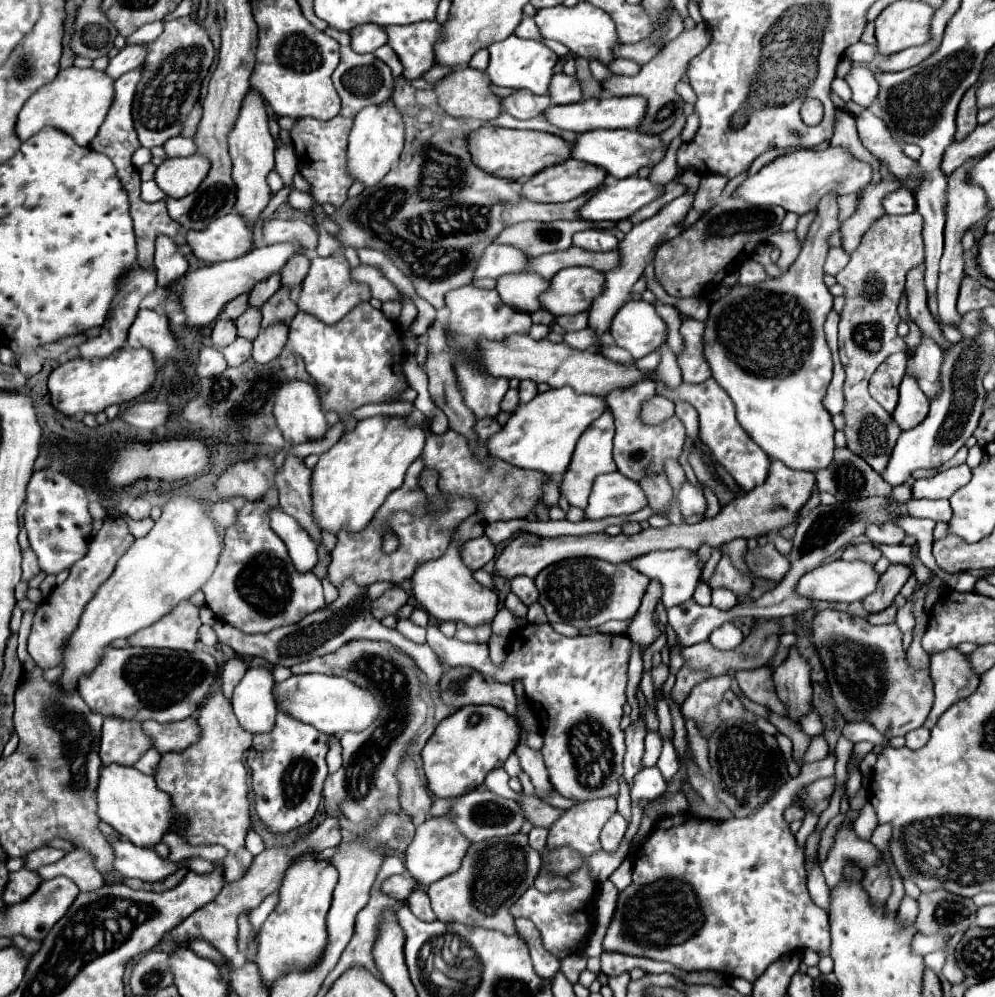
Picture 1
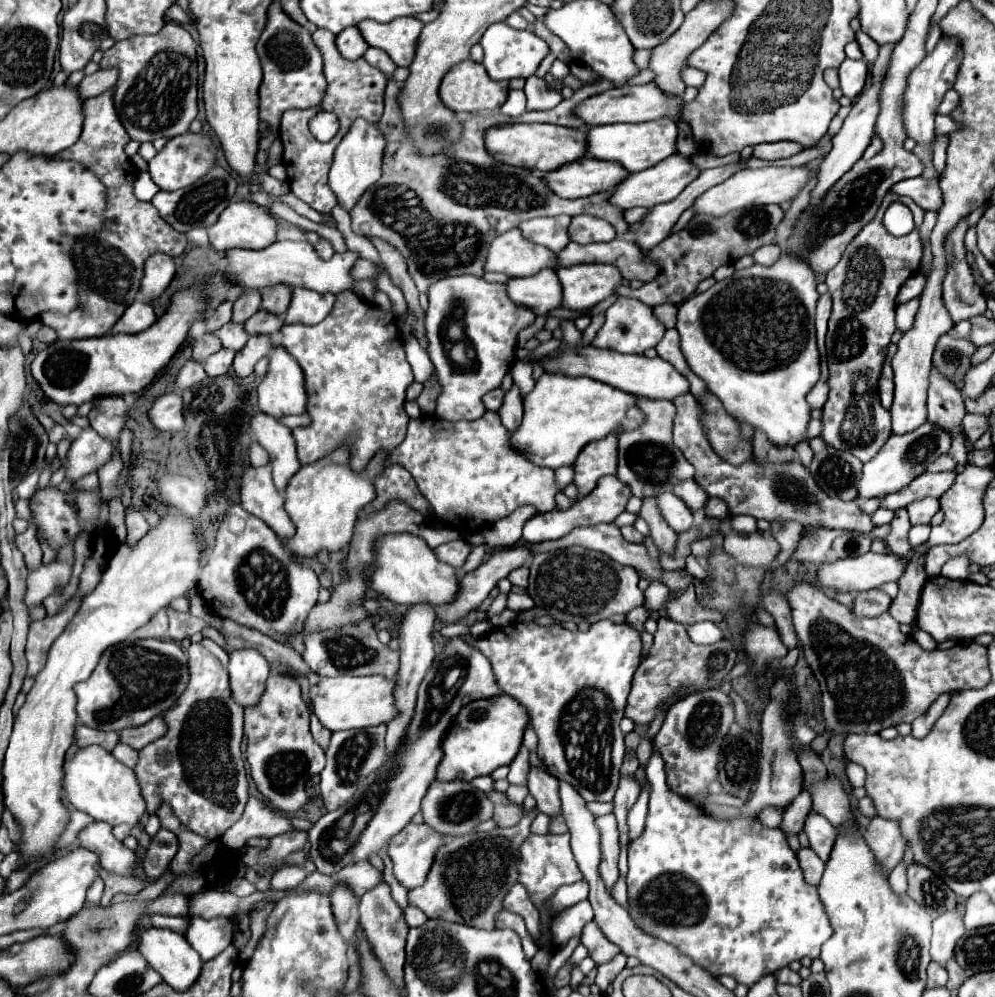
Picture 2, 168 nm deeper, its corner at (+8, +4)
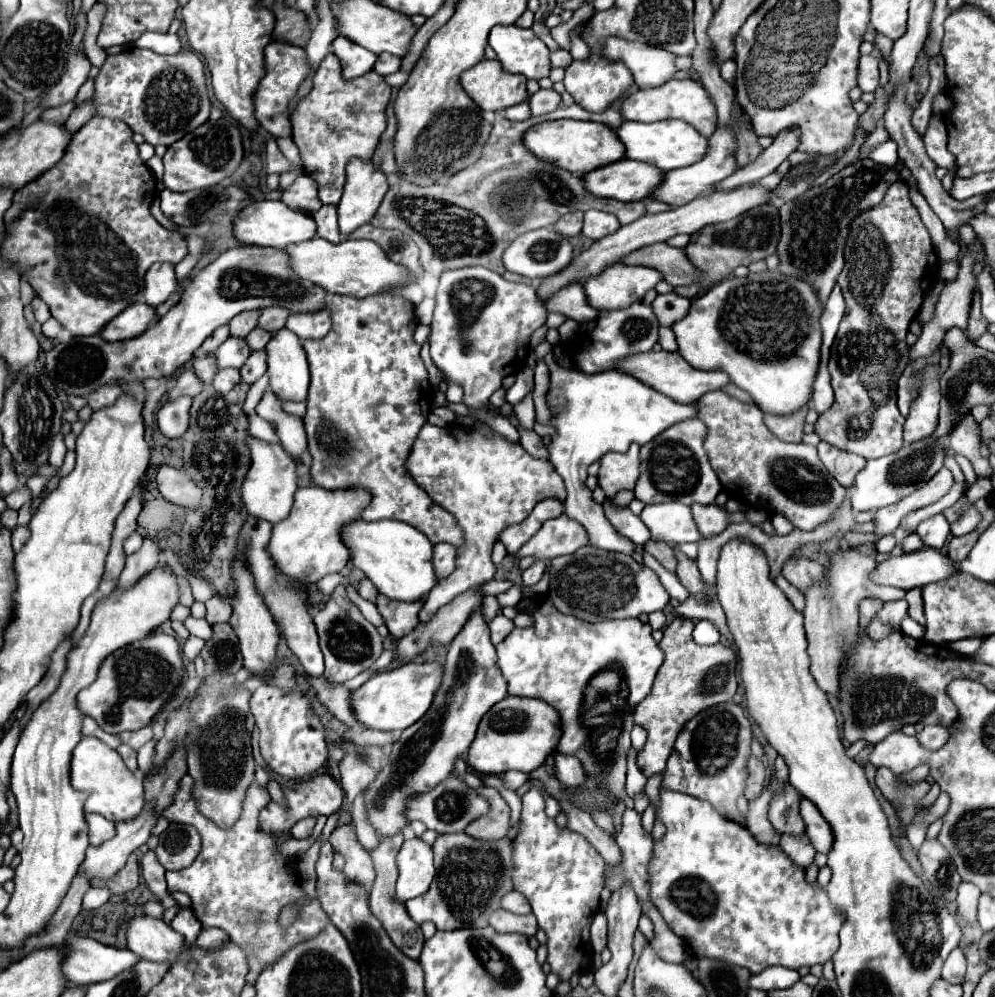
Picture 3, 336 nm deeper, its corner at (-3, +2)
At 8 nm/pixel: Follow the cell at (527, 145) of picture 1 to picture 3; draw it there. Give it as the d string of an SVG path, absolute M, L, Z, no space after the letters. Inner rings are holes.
M561 119L561 121L547 121L541 125L531 127L523 137L525 147L535 153L539 159L551 161L559 167L565 167L571 173L585 175L609 163L623 159L623 143L615 135L615 129L603 123L593 121L575 121L575 119Z

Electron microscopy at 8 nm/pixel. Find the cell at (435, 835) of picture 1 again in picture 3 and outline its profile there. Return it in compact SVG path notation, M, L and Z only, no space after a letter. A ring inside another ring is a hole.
M417 837L407 839L397 855L397 867L397 901L405 903L427 893L427 887L435 877L433 851L427 843Z

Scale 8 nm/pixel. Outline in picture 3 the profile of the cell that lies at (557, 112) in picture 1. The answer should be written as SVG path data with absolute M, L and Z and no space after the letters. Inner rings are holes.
M671 79L665 85L655 87L655 89L639 89L637 93L629 95L623 101L623 117L627 121L643 121L643 123L663 121L663 119L683 119L705 137L711 137L713 131L717 129L715 103L711 103L703 85L699 81L691 81L691 79L685 79L685 81Z

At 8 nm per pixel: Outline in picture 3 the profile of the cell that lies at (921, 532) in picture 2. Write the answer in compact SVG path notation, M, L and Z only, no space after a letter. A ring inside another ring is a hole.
M911 533L903 539L903 553L913 553L913 551L919 551L923 549L923 541L919 539L919 535Z

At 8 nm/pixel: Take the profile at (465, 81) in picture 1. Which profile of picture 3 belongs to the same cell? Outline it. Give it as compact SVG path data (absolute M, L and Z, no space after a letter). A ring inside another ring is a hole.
M497 59L479 61L461 75L461 85L467 95L485 111L501 111L529 99L523 75L503 71Z

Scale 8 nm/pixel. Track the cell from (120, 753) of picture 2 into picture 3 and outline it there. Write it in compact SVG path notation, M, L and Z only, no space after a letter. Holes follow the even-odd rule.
M119 745L117 747L117 753L123 757L123 761L125 761L125 765L127 765L129 771L137 771L137 753L131 747Z

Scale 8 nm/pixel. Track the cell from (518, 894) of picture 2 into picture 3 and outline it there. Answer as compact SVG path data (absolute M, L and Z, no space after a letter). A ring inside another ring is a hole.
M509 891L507 895L503 895L501 909L511 911L515 915L529 915L531 913L531 905L527 903L527 899L523 895L519 895L519 891Z

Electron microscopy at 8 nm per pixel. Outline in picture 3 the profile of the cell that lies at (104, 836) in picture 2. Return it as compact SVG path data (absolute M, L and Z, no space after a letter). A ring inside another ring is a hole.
M85 813L85 821L89 825L89 845L101 845L115 835L115 823L107 821L103 815Z

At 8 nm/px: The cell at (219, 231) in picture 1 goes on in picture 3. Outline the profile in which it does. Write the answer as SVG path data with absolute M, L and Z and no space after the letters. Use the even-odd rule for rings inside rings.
M269 199L247 205L235 217L233 231L235 231L237 241L243 245L259 245L259 247L275 247L275 249L285 249L287 245L307 241L307 239L315 237L315 233L317 233L315 221L311 219L311 215L293 211L283 201L269 201Z

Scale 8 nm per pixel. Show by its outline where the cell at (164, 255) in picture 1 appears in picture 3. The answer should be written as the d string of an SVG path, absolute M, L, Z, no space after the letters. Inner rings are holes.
M155 263L145 279L145 303L151 307L161 305L177 289L175 267L171 263Z

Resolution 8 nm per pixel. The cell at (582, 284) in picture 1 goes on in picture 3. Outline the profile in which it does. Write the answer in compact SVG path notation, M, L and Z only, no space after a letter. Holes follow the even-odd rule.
M611 265L601 275L583 281L587 299L595 309L623 309L643 301L645 293L663 281L663 273L651 267Z

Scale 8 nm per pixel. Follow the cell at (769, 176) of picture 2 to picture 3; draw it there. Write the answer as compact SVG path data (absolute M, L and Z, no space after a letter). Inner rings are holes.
M745 185L745 187L737 187L733 191L715 191L707 197L697 197L695 201L683 205L683 207L673 207L665 213L657 213L657 215L643 215L639 219L635 219L635 223L629 223L629 225L621 225L619 231L595 241L589 249L585 249L583 253L579 253L563 271L559 271L559 275L551 275L551 277L543 277L539 279L537 283L537 297L541 301L547 301L551 295L555 295L555 291L563 289L565 285L571 285L571 283L577 283L577 281L583 281L583 279L589 279L589 277L595 277L599 275L603 269L607 269L609 265L615 265L615 263L621 263L623 257L627 257L629 253L641 249L641 247L647 247L647 245L653 245L653 243L659 243L659 241L667 241L679 233L687 233L687 235L693 235L697 233L699 229L703 229L705 225L713 225L713 223L721 223L721 221L729 221L737 215L743 215L745 211L753 209L753 207L759 207L763 203L767 203L771 197L771 191L763 189L763 187L751 187L751 185Z

